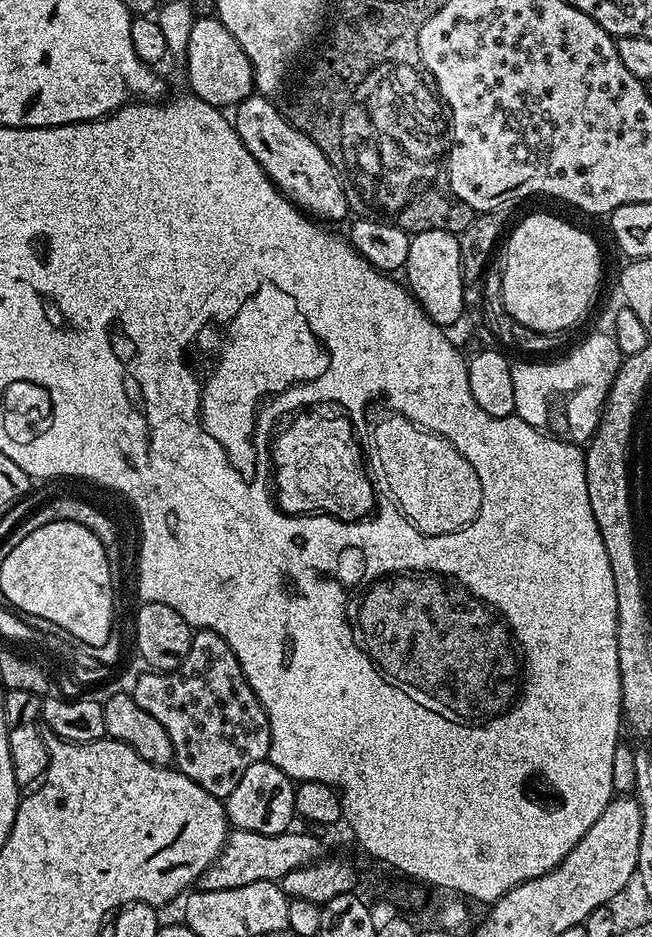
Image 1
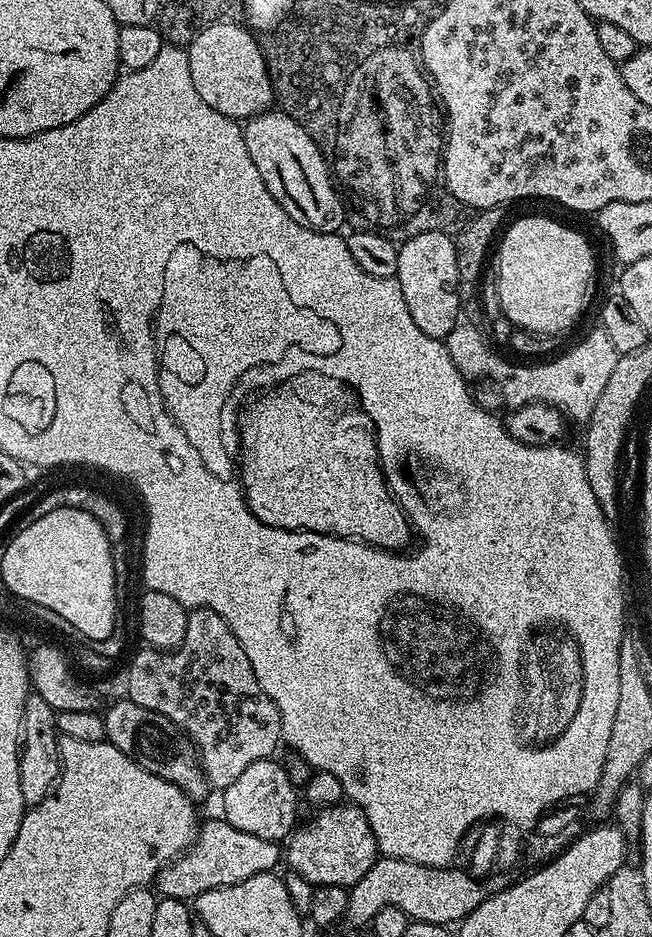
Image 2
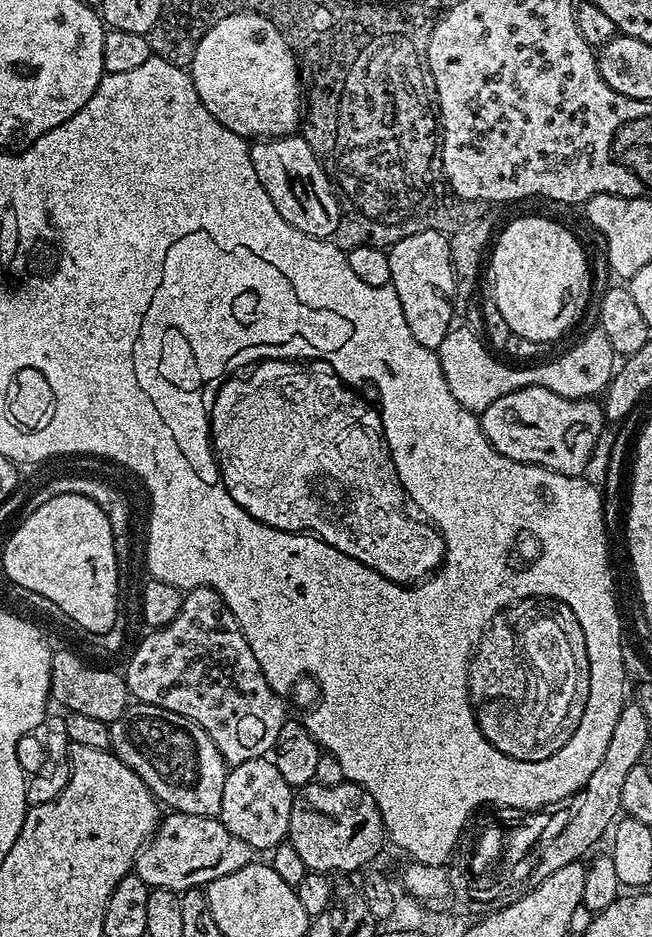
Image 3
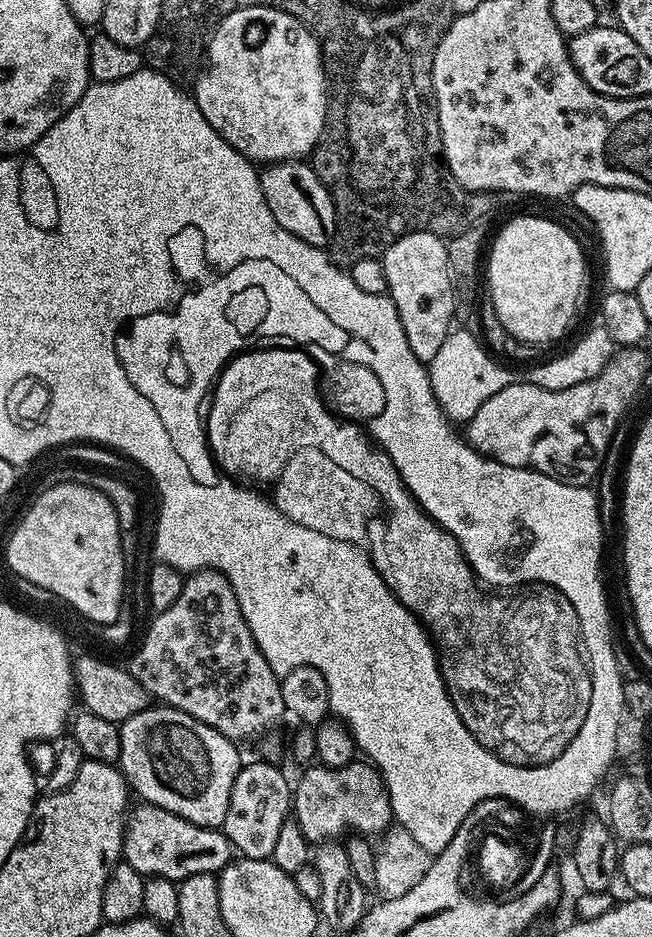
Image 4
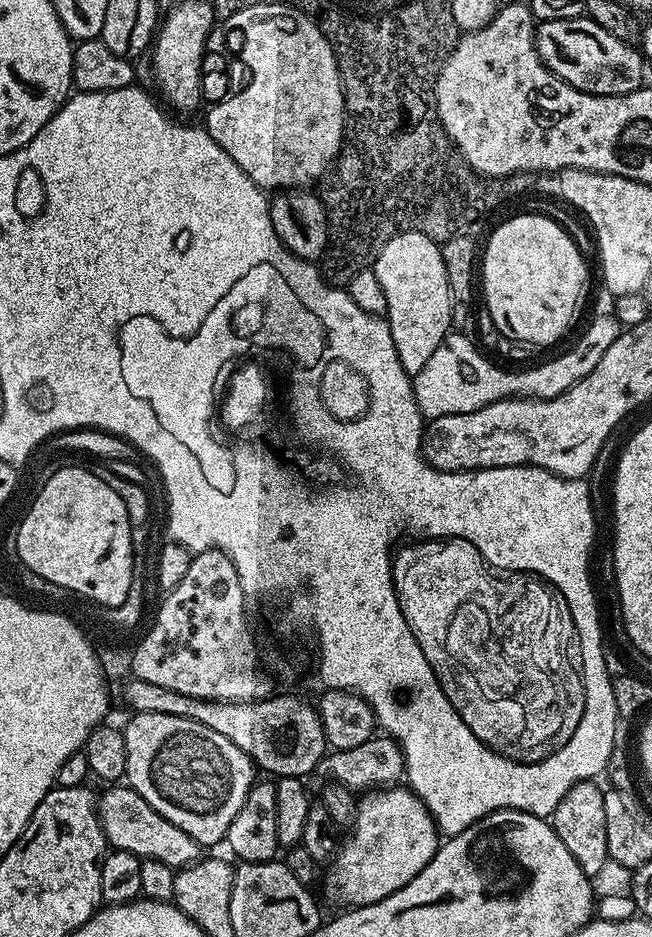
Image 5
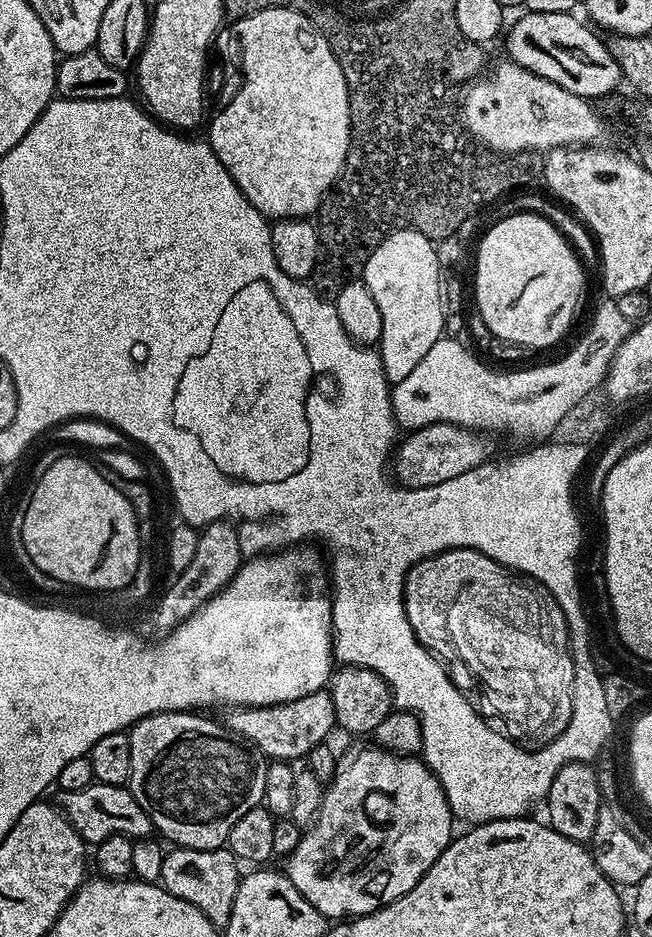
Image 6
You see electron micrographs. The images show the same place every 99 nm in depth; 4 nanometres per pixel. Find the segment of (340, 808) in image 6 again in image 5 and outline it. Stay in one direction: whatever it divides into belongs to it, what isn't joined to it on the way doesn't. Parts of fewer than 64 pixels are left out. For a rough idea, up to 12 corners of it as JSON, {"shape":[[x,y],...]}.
{"shape":[[407,786],[365,791],[322,872],[325,898],[373,904],[442,843]]}

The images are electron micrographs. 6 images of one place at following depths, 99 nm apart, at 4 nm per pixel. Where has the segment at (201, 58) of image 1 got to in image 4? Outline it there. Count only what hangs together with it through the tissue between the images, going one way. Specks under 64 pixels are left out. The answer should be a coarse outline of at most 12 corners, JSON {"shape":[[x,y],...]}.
{"shape":[[257,2],[215,25],[196,105],[260,166],[322,134],[316,45]]}

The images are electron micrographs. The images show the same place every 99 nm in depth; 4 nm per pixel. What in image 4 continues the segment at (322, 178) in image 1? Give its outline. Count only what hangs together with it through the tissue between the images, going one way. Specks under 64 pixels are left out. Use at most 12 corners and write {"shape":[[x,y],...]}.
{"shape":[[311,163],[260,172],[274,222],[315,248],[336,232],[328,187]]}

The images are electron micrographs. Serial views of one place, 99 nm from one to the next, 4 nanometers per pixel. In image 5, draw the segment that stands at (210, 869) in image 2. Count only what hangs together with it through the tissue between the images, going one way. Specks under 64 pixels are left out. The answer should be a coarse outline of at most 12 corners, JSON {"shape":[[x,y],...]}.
{"shape":[[108,786],[98,796],[109,845],[174,870],[201,845],[142,794]]}

